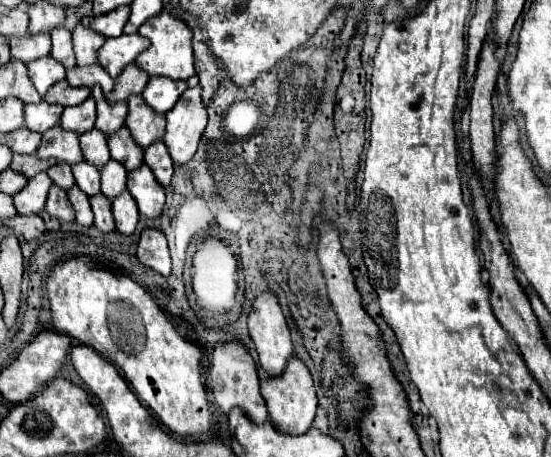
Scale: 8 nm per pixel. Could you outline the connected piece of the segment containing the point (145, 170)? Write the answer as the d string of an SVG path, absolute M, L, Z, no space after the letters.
M141 165L139 169L131 171L127 177L127 189L131 185L131 195L137 201L139 213L147 219L161 217L163 205L165 205L165 189L157 183L151 169L147 165Z

